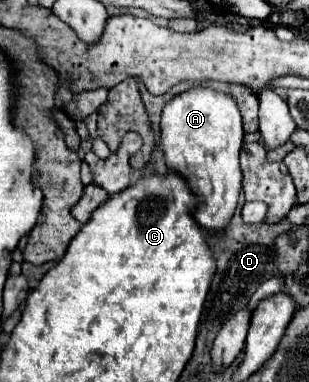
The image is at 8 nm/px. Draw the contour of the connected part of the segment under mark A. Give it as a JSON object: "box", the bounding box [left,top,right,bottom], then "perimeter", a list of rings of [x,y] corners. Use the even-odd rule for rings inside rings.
{"box":[160,87,244,231],"perimeter":[[[208,87],[188,89],[164,105],[160,127],[168,169],[184,175],[190,183],[190,189],[198,197],[194,219],[204,229],[222,231],[234,215],[242,187],[238,155],[242,149],[244,129],[242,115],[234,103],[234,97]]]}

